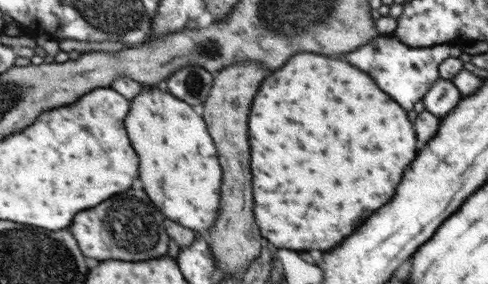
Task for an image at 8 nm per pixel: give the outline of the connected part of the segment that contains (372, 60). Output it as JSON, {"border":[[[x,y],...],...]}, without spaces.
{"border":[[[379,35],[371,39],[366,45],[358,47],[352,53],[346,53],[346,61],[354,63],[354,67],[362,67],[362,71],[370,71],[374,79],[378,79],[378,87],[390,95],[396,103],[402,103],[406,111],[412,109],[416,101],[430,89],[439,78],[438,66],[446,58],[457,58],[460,55],[459,43],[440,44],[432,47],[408,47],[391,35]]]}

